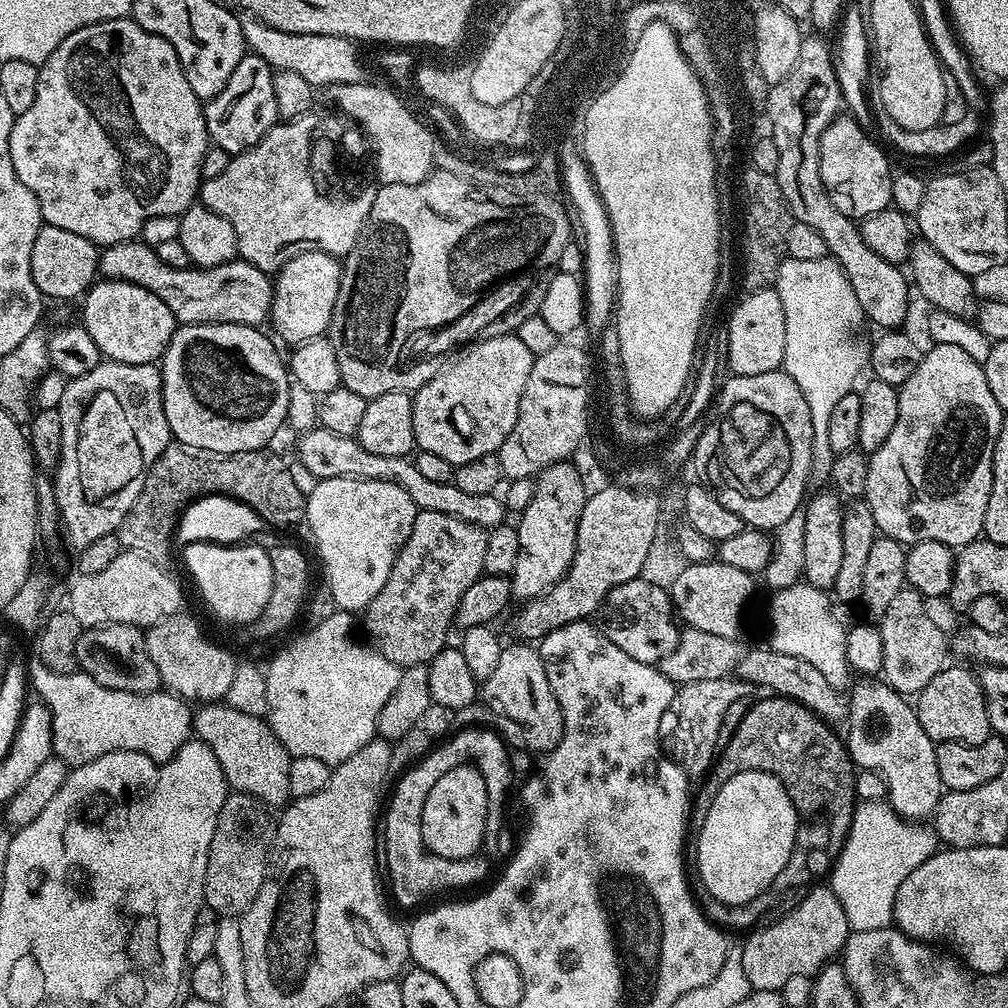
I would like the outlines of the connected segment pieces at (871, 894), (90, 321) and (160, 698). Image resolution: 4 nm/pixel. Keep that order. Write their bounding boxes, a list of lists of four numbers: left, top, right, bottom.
[[830,800,938,931],[82,278,178,364],[26,659,194,769]]

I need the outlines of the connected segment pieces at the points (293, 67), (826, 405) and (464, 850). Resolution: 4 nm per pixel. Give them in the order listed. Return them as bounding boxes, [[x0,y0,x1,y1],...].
[[240,15,365,86],[775,256,870,481],[422,764,487,860]]

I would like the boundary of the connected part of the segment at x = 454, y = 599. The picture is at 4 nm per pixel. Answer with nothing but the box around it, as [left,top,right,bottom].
[362,511,488,670]

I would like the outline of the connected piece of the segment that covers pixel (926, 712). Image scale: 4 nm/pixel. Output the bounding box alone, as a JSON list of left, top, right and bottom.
[914,666,993,746]

